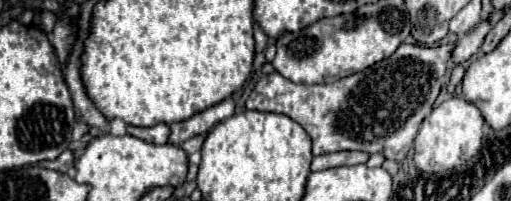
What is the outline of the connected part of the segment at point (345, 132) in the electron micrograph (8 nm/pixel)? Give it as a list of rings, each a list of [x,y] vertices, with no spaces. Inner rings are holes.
[[[402,43],[388,59],[328,85],[298,85],[284,79],[280,73],[270,73],[254,85],[246,99],[246,109],[282,113],[300,123],[312,139],[314,155],[366,151],[382,153],[392,161],[402,161],[414,143],[420,123],[432,111],[432,105],[446,83],[452,51],[454,43],[438,47]]]

